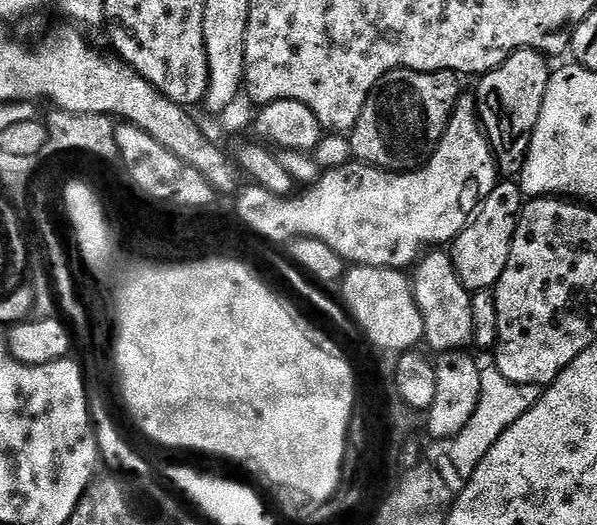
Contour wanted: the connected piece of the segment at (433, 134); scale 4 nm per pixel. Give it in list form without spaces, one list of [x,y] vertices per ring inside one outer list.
[[[400,69],[385,74],[374,85],[360,120],[349,131],[353,157],[359,163],[391,172],[409,172],[421,167],[446,133],[446,125],[458,103],[459,75],[451,70],[416,72]]]

